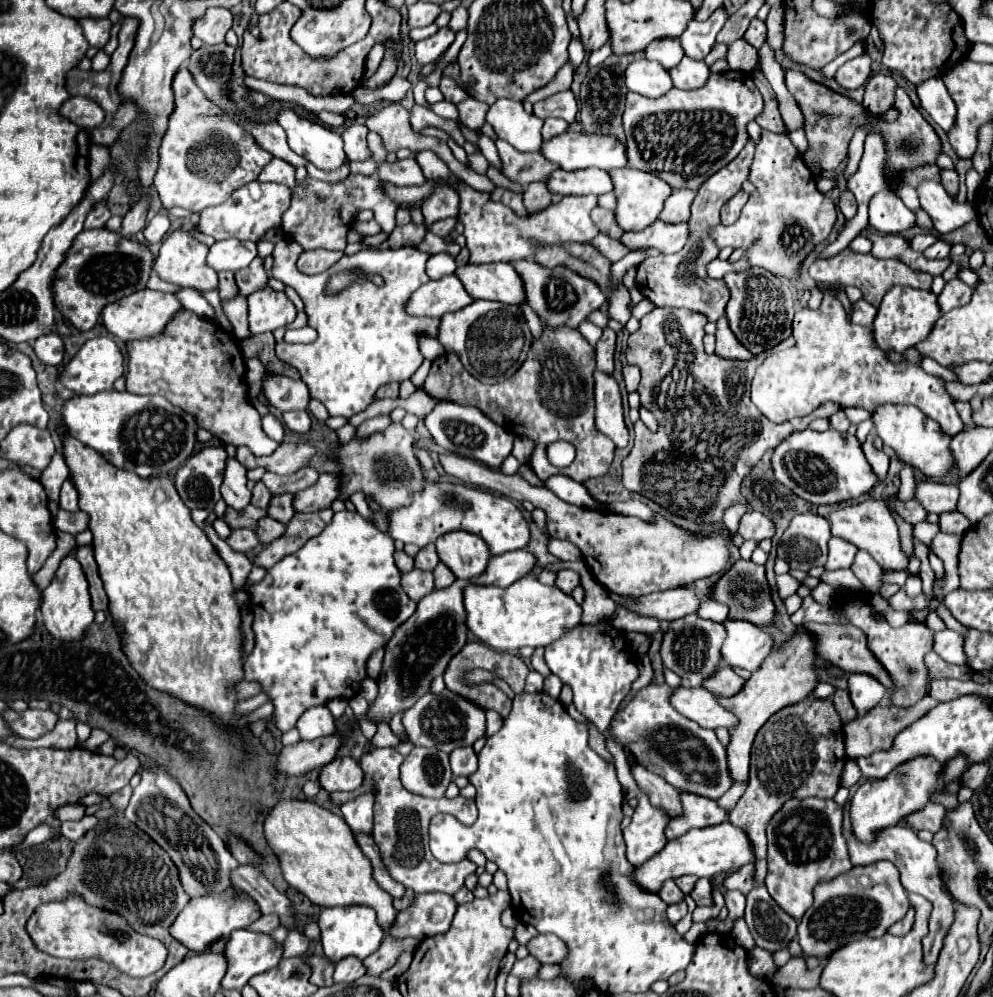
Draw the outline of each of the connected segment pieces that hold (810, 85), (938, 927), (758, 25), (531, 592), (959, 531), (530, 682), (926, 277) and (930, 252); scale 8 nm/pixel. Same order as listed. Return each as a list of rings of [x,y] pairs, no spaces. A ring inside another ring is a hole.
[[[786,70],[786,86],[804,114],[804,132],[808,138],[808,150],[804,152],[802,158],[804,158],[806,166],[812,172],[816,168],[836,170],[848,152],[848,144],[852,140],[856,126],[862,122],[868,122],[868,118],[864,118],[862,104],[854,102],[852,98],[848,98],[844,94],[830,90],[824,84],[812,82],[798,70]]]
[[[900,824],[882,830],[874,844],[858,842],[852,834],[852,830],[844,830],[844,836],[848,840],[850,860],[852,860],[854,866],[872,864],[872,862],[878,862],[878,860],[890,860],[900,870],[900,880],[902,880],[902,886],[906,888],[906,892],[920,894],[920,896],[924,896],[932,902],[934,910],[932,910],[932,916],[930,916],[930,932],[922,940],[922,944],[924,944],[924,962],[936,964],[938,952],[940,952],[942,942],[944,942],[944,934],[948,934],[948,926],[952,926],[952,922],[954,922],[954,896],[950,894],[950,890],[944,882],[942,870],[940,870],[938,860],[936,860],[936,848],[930,842],[920,840],[916,830],[912,830],[910,826],[900,826]]]
[[[752,18],[750,26],[748,26],[746,34],[744,34],[744,40],[750,42],[754,48],[760,48],[766,42],[766,24],[764,24],[764,20]]]
[[[526,576],[508,588],[468,584],[464,588],[466,628],[486,646],[504,652],[518,652],[522,646],[548,646],[558,640],[568,628],[580,624],[582,608],[572,596],[556,586],[538,582],[536,576]]]
[[[958,510],[952,514],[940,514],[938,524],[940,524],[942,532],[956,534],[956,536],[963,536],[972,527],[972,522],[968,518],[964,518],[964,514],[960,514]]]
[[[532,670],[526,678],[526,688],[524,690],[526,692],[542,692],[542,684],[544,684],[544,678],[536,670]]]
[[[846,248],[844,252],[840,252],[836,258],[826,258],[826,260],[816,260],[810,268],[808,268],[810,278],[814,278],[816,282],[822,284],[834,284],[834,286],[856,286],[862,290],[866,302],[880,306],[884,294],[892,288],[892,286],[910,286],[910,288],[920,288],[920,290],[930,290],[932,284],[932,276],[926,272],[916,272],[912,268],[908,268],[904,262],[896,260],[896,258],[888,258],[888,260],[880,260],[874,258],[872,254],[858,254],[852,252],[850,248]]]
[[[938,240],[936,244],[932,244],[928,250],[924,250],[926,258],[946,258],[950,254],[951,245],[944,240]]]

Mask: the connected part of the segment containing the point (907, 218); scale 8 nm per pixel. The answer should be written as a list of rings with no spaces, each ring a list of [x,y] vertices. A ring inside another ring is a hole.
[[[890,190],[874,194],[868,202],[870,208],[870,226],[882,234],[900,234],[908,228],[914,228],[914,212],[904,206],[904,202]]]

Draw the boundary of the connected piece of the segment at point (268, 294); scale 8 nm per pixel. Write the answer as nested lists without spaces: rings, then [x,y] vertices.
[[[260,288],[248,296],[248,328],[284,328],[296,318],[296,306],[284,292]]]

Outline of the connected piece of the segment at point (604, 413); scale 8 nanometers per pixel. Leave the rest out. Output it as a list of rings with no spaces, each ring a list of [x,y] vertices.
[[[600,370],[594,372],[594,394],[596,394],[596,426],[604,432],[618,448],[628,444],[628,428],[622,416],[622,400],[618,382],[614,376]]]

